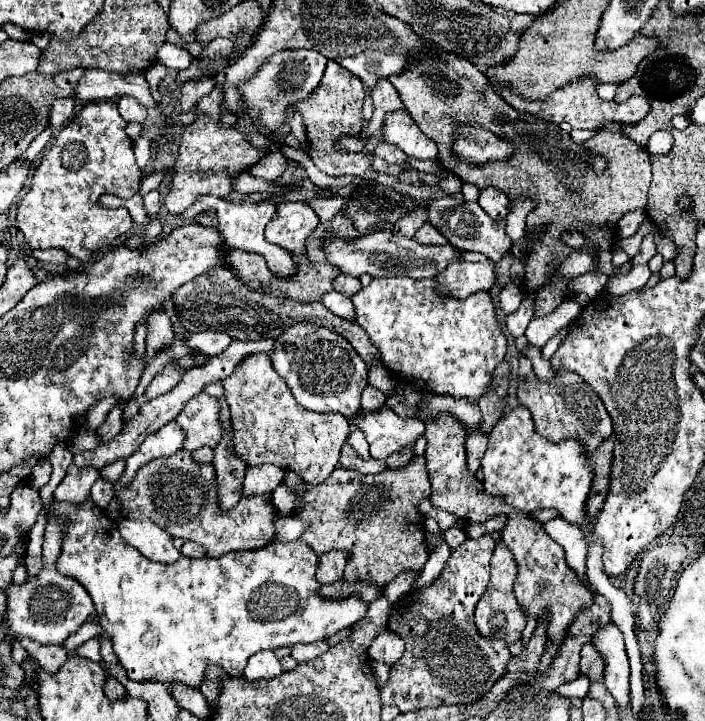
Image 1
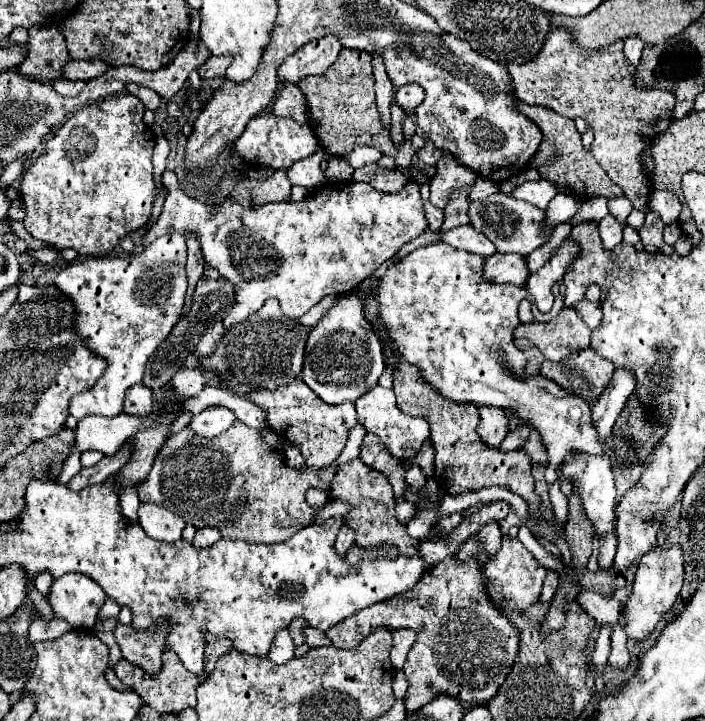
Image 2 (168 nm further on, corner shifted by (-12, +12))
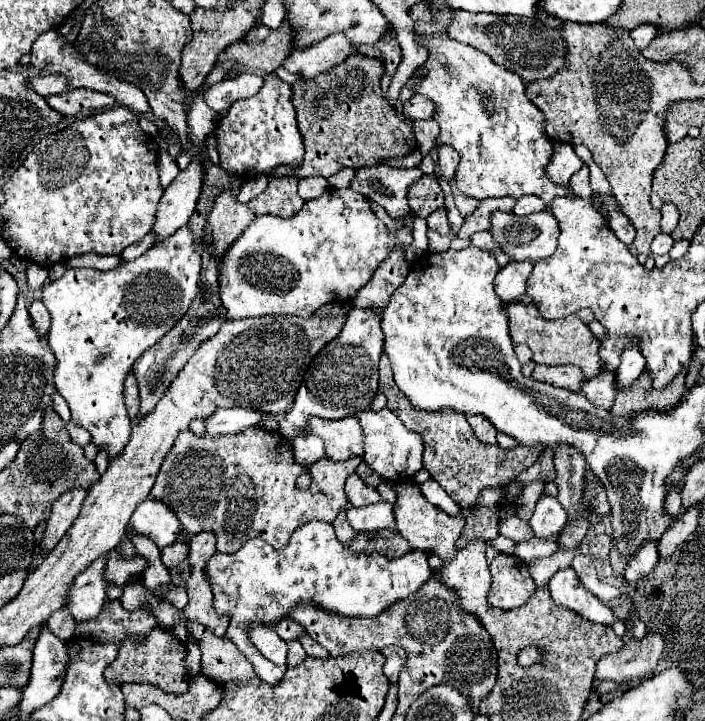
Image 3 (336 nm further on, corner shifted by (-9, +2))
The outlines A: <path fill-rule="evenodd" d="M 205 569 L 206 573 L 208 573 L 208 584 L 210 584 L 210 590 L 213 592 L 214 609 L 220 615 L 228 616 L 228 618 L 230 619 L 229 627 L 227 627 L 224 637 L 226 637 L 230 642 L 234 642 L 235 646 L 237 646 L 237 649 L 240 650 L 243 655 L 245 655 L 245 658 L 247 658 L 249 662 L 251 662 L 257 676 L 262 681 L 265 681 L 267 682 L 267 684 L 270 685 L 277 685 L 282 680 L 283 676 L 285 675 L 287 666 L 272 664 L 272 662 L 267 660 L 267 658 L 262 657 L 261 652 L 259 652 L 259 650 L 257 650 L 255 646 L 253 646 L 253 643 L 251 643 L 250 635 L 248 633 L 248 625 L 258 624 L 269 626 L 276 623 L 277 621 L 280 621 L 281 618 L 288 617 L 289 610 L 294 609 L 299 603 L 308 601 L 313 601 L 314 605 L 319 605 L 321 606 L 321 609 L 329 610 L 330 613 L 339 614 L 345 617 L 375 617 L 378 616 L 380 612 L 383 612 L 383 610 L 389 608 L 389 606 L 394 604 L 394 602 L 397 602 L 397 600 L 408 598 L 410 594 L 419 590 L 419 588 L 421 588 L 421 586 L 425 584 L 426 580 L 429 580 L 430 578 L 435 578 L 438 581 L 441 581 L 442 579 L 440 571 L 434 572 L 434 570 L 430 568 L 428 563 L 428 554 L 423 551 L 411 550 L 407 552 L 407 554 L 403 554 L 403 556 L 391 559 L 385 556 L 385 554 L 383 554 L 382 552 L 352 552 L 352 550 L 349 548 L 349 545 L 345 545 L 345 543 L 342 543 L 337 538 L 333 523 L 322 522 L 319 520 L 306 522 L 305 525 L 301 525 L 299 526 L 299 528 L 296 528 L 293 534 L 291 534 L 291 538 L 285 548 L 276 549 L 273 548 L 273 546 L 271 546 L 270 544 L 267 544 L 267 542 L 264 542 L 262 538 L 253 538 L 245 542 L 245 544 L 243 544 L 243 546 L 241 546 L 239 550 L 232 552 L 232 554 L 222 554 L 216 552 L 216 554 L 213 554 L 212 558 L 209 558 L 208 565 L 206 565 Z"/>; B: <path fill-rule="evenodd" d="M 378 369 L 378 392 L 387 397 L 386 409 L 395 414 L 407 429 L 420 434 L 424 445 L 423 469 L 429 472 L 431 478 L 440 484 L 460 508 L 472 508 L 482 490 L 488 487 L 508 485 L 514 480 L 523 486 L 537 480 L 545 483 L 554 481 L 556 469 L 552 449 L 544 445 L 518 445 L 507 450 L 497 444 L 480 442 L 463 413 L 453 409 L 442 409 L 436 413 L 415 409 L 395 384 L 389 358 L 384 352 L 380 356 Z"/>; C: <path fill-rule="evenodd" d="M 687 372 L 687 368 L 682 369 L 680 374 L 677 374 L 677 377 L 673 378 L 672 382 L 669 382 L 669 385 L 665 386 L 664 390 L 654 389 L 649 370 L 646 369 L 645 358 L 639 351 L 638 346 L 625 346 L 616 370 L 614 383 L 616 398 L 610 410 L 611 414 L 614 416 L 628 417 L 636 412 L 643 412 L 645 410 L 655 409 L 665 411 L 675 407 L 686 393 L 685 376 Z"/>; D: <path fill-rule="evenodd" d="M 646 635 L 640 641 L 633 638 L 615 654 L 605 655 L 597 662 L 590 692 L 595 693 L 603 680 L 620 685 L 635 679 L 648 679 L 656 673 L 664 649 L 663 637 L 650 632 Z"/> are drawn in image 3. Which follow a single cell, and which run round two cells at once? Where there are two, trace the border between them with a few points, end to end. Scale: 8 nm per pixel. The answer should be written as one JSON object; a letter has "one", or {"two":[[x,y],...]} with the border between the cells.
{"A":"one","B":{"two":[[546,448],[530,465],[514,479]]},"C":{"two":[[646,369],[628,388],[616,391]]},"D":"one"}

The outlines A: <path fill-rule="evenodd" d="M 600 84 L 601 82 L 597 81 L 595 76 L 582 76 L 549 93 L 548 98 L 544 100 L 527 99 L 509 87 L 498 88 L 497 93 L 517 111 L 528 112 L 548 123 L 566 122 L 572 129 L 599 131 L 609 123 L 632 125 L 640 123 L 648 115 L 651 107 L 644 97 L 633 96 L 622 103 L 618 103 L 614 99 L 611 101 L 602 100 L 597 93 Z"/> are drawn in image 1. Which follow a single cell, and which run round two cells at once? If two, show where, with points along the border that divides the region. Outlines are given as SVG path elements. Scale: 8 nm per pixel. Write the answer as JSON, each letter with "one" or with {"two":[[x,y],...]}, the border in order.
{"A":"one"}

